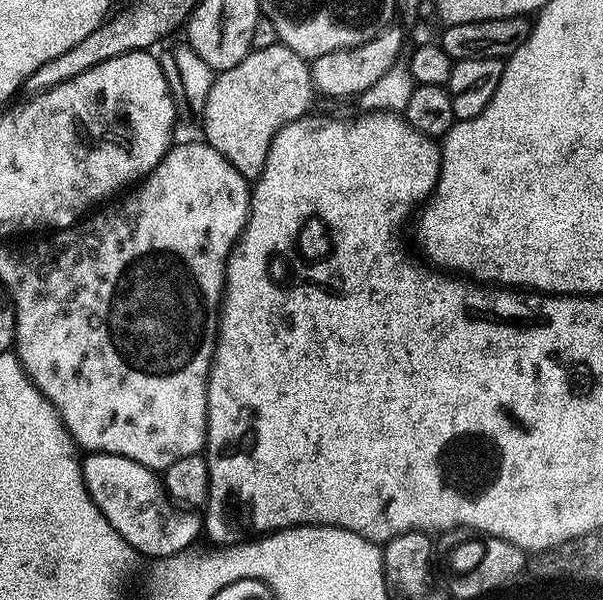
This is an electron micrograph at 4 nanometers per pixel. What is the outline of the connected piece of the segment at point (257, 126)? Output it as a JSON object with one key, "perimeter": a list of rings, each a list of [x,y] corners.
{"perimeter":[[[274,44],[265,49],[253,48],[238,63],[229,69],[219,70],[215,74],[210,95],[204,100],[202,116],[204,116],[203,140],[218,155],[222,155],[230,164],[238,170],[245,179],[255,179],[259,177],[266,163],[266,155],[270,151],[270,143],[274,135],[292,121],[297,121],[300,117],[309,112],[312,105],[314,90],[310,74],[310,65],[305,58],[299,57],[294,51],[290,51],[282,44]]]}

